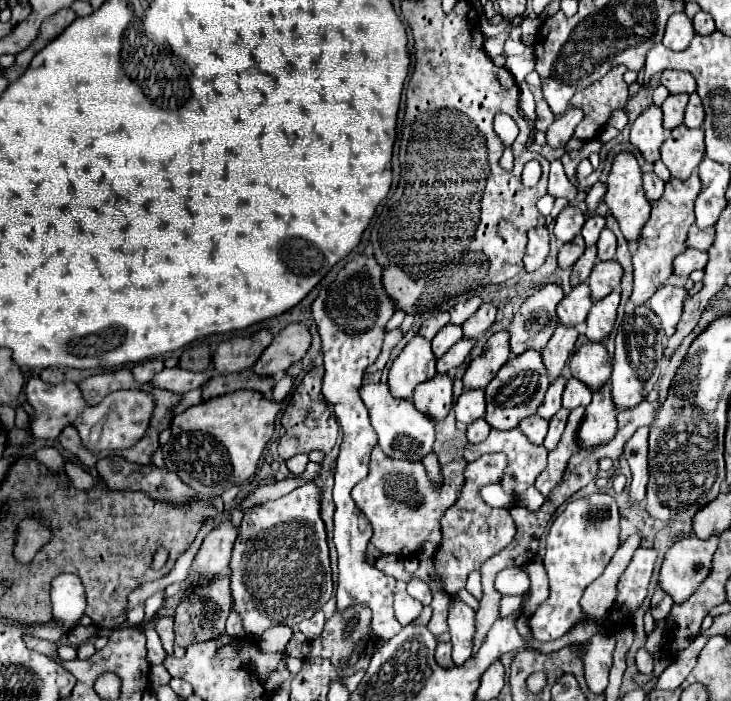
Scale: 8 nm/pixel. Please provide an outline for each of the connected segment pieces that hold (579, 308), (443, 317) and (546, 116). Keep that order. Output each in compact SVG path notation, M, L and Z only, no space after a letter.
M578 284L576 288L572 288L572 292L568 296L562 298L556 312L564 326L578 326L580 322L586 320L590 308L592 308L590 288L588 288L588 284Z
M448 312L434 314L434 316L430 316L430 318L420 326L418 334L420 334L420 336L424 336L426 340L432 340L432 338L438 334L438 330L440 330L440 328L444 328L444 326L448 324L448 320L450 320Z
M544 100L536 102L536 130L546 132L552 122L554 122L554 114L552 114L550 106Z

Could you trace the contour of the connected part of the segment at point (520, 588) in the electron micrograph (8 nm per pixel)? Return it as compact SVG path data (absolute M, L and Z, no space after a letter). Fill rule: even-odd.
M506 568L496 576L496 590L500 594L518 594L522 596L530 588L530 578L524 568Z

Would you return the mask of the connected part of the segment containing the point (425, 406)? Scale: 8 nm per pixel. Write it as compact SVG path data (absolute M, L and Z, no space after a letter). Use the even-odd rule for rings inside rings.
M436 374L432 380L422 382L414 392L414 406L428 418L442 422L452 408L452 376Z

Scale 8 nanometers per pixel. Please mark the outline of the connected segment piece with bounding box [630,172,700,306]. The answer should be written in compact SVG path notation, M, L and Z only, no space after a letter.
M694 172L688 180L672 178L666 182L664 196L652 204L652 216L642 228L642 240L634 252L634 292L630 296L634 306L642 306L672 274L672 260L686 250L688 228L694 224L694 200L700 192L700 180Z

